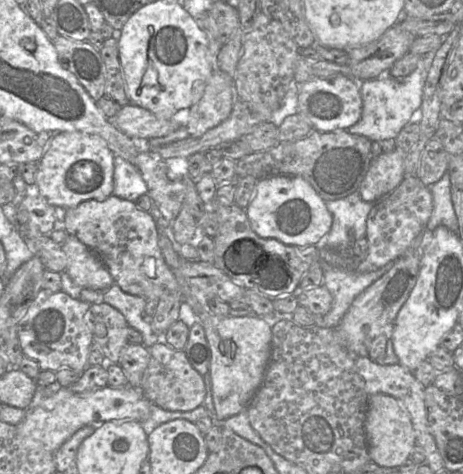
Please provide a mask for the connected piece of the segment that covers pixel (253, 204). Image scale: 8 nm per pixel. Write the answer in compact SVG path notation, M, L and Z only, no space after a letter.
M273 175L257 180L255 192L245 209L253 231L261 238L279 240L285 245L316 245L329 233L333 218L326 201L303 178Z

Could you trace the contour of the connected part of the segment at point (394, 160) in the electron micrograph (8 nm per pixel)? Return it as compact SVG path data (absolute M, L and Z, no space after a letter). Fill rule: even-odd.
M396 148L371 159L368 171L357 190L362 200L375 203L403 181L406 154Z

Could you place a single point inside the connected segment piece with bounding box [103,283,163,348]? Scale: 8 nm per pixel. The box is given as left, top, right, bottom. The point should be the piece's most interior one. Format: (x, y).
(131, 307)

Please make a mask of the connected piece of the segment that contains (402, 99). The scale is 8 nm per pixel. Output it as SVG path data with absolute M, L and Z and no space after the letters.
M434 50L423 55L416 68L407 76L391 77L383 75L376 79L360 81L361 117L347 131L351 134L364 136L371 141L395 140L402 128L410 122L413 113L421 107L424 85L435 55L436 51Z

